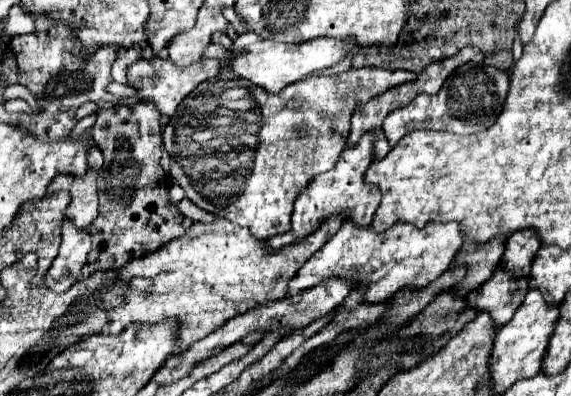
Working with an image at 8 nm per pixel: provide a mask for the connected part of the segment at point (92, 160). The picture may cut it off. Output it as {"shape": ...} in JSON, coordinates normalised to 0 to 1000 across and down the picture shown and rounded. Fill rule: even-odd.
{"shape":[[[161,366],[154,374],[152,414],[154,424],[173,429],[182,417],[182,402],[177,379]]]}

